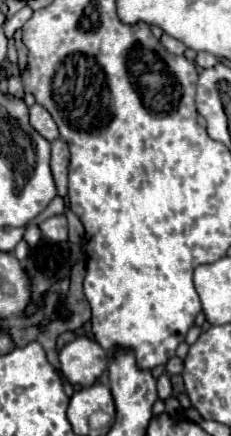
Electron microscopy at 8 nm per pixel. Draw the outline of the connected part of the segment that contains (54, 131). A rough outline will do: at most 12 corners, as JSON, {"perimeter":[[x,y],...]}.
{"perimeter":[[38,103],[30,107],[30,123],[44,139],[54,141],[58,127]]}

